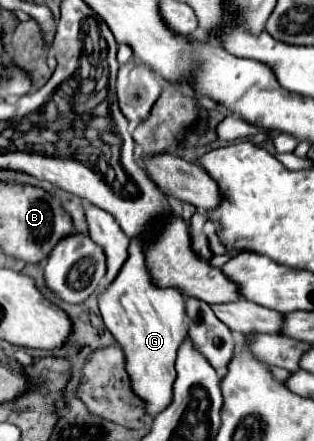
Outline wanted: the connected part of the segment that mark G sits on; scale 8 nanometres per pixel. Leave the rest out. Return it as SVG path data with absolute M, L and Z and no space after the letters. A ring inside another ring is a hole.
M131 241L129 259L117 279L99 297L101 317L125 353L125 369L133 393L143 401L149 417L159 415L173 401L175 359L187 335L185 299L177 289L159 289L151 283L141 243Z

